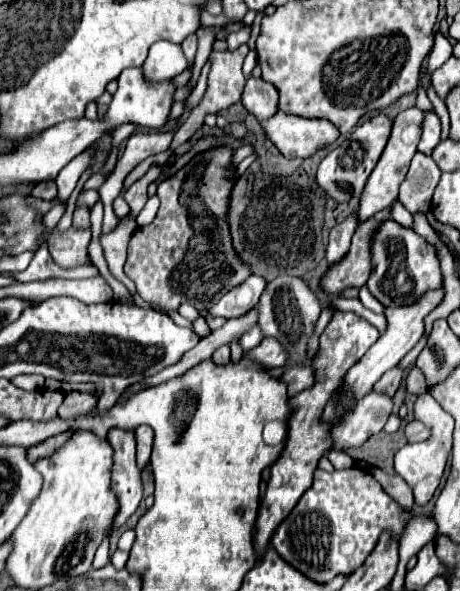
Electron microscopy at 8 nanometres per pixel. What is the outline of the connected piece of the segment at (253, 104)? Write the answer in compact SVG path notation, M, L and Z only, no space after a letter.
M249 78L241 96L243 106L255 114L259 120L269 120L277 114L279 90L261 78Z

